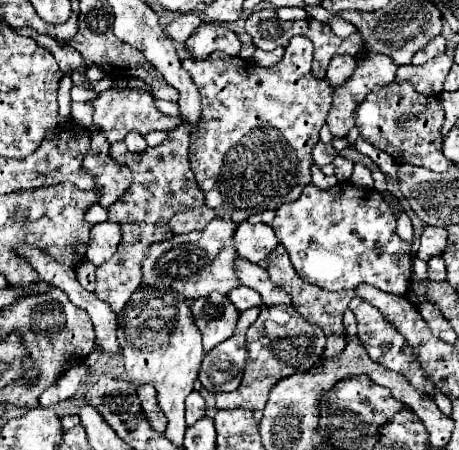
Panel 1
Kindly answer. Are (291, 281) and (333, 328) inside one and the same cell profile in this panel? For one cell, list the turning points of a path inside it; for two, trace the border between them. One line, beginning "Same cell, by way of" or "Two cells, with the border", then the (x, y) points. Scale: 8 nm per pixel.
Same cell, by way of (301, 299), (324, 321)

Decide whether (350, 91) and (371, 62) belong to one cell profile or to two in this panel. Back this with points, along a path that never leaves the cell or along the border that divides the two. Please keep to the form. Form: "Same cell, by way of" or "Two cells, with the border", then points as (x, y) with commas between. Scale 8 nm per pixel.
Same cell, by way of (357, 77)

